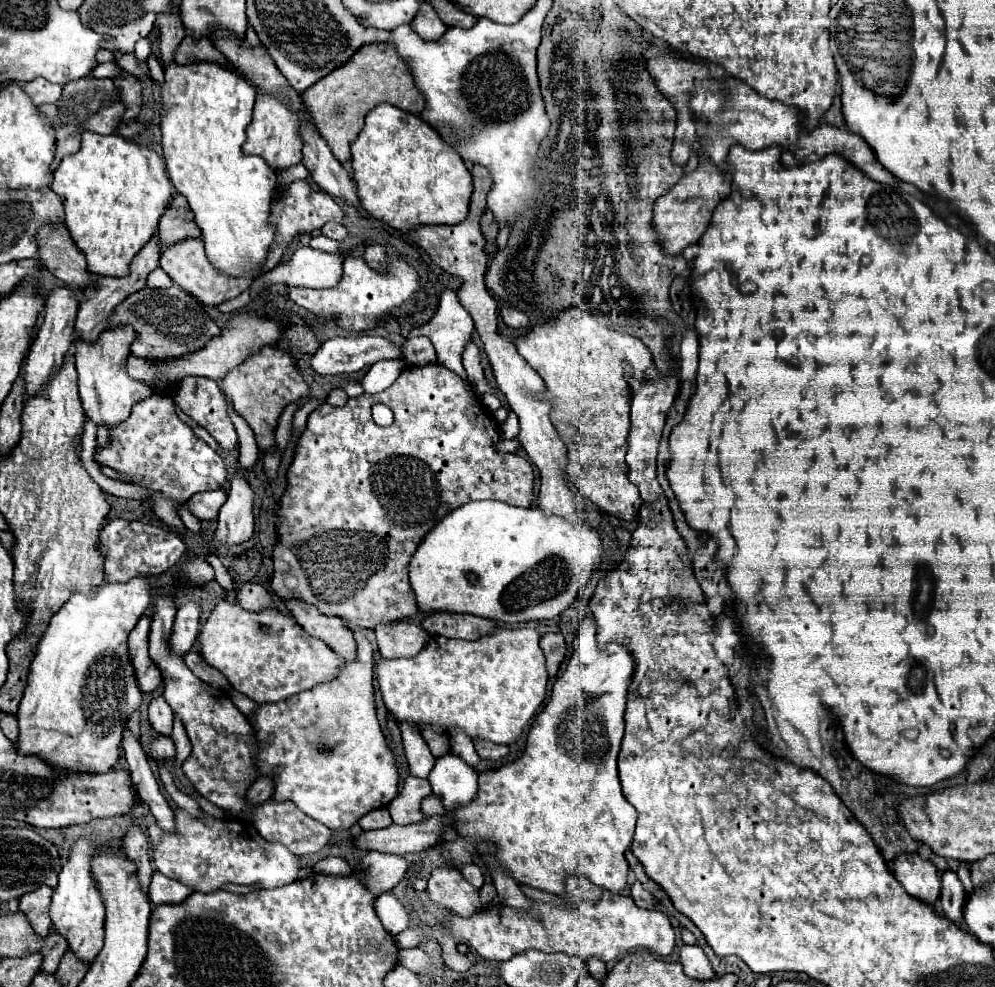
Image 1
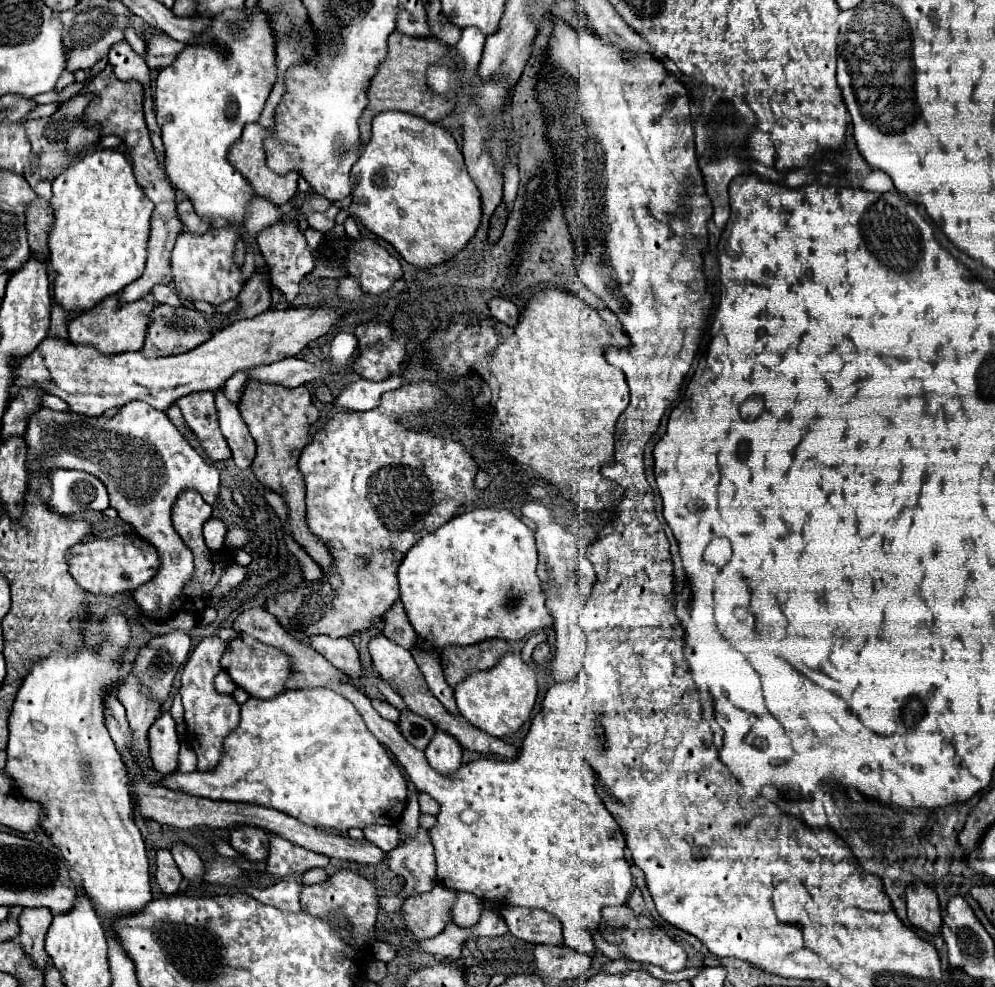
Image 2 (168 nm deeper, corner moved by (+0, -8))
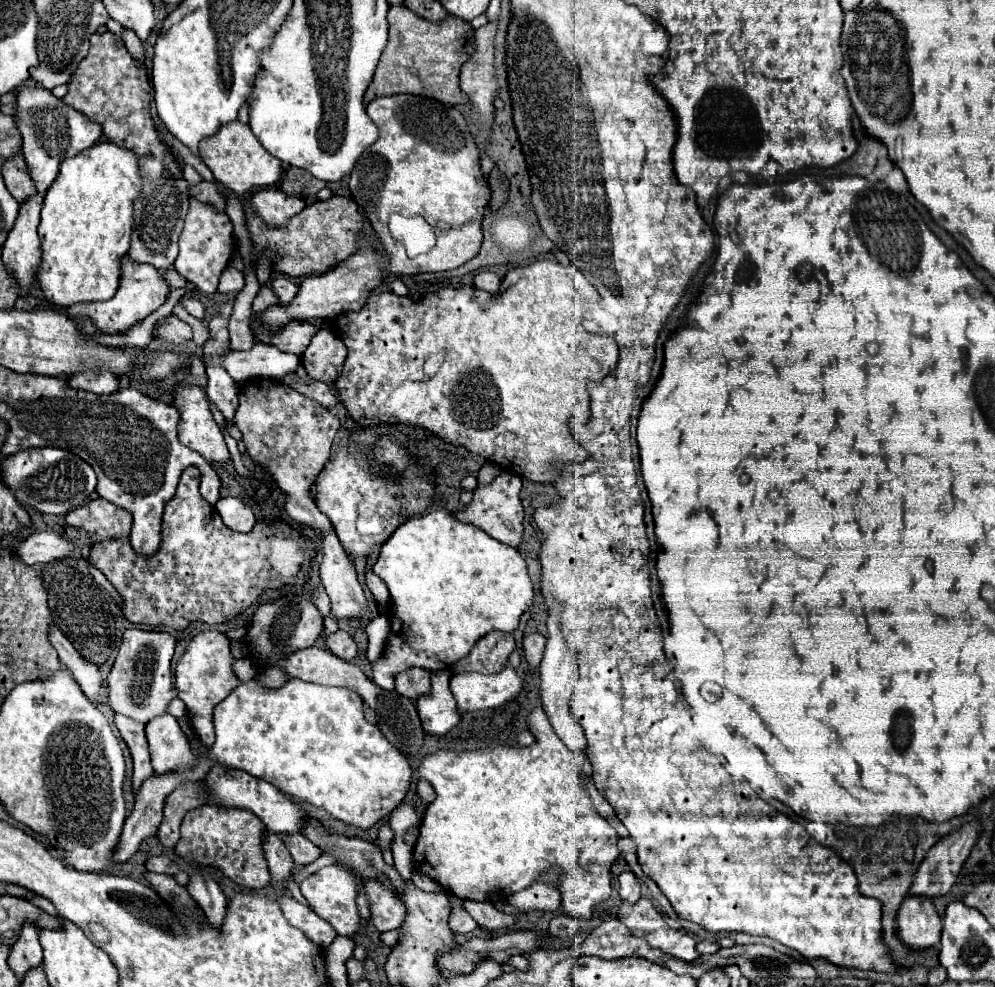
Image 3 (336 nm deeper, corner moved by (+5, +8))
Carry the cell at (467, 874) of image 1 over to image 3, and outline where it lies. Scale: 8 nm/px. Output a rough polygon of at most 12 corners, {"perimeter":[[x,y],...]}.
{"perimeter":[[450,894],[450,928],[454,934],[472,932],[478,924],[464,900]]}

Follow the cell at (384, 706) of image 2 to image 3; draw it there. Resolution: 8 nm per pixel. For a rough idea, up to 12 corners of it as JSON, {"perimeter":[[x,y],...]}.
{"perimeter":[[442,508],[372,570],[392,632],[372,668],[432,672],[516,630],[534,586],[518,548]]}

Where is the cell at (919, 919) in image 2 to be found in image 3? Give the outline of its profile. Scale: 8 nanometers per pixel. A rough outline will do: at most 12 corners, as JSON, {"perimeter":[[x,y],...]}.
{"perimeter":[[906,896],[898,934],[912,948],[940,942],[942,918],[926,896]]}

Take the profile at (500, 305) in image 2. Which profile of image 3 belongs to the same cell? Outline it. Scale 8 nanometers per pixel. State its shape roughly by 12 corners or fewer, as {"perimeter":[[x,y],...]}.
{"perimeter":[[478,272],[474,286],[496,294],[500,278],[494,272]]}

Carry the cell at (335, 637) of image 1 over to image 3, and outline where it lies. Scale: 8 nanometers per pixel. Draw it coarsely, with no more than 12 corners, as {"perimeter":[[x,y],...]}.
{"perimeter":[[346,630],[324,636],[334,656],[352,660],[358,654],[356,642]]}

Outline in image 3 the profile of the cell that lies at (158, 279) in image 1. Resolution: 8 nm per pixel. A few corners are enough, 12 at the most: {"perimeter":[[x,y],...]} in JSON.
{"perimeter":[[180,298],[180,304],[196,318],[204,316],[204,306],[196,298]]}

